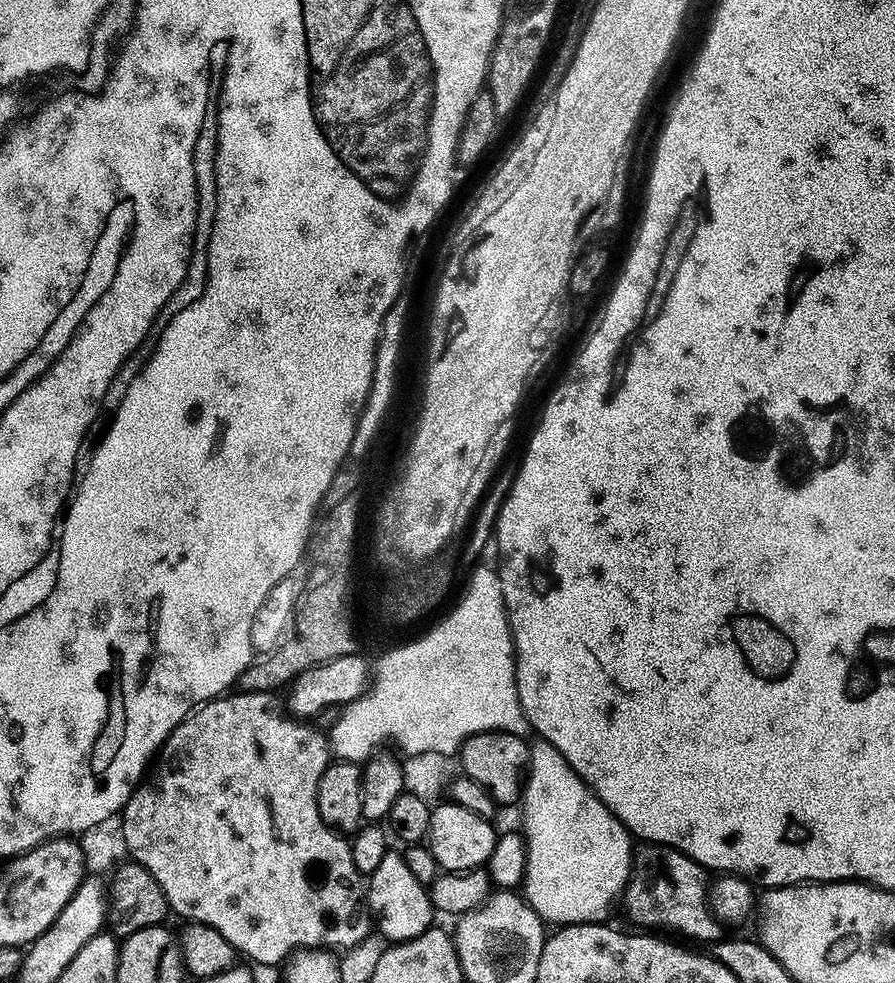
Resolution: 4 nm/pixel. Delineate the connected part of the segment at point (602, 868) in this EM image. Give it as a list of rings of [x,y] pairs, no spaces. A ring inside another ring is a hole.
[[[537,739],[531,745],[530,751],[528,753],[528,763],[530,767],[527,769],[526,772],[526,783],[523,785],[522,788],[522,805],[524,804],[524,814],[522,812],[522,835],[524,843],[527,845],[527,874],[524,877],[524,883],[522,885],[522,892],[525,897],[525,900],[528,901],[528,904],[531,905],[532,909],[539,914],[542,919],[545,920],[545,923],[554,925],[554,926],[563,926],[565,924],[585,924],[585,923],[601,923],[602,921],[605,921],[608,917],[606,917],[609,912],[610,908],[612,906],[612,902],[616,899],[616,901],[623,895],[624,889],[628,887],[628,883],[631,880],[632,873],[634,871],[634,840],[633,837],[630,835],[627,828],[625,828],[624,823],[618,819],[614,815],[613,812],[611,812],[610,809],[604,803],[602,803],[601,800],[599,800],[596,796],[596,793],[592,791],[591,788],[588,787],[587,784],[584,783],[583,780],[581,780],[578,773],[576,773],[572,767],[566,762],[566,758],[556,749],[556,747],[553,746],[553,744],[549,744],[548,741]]]

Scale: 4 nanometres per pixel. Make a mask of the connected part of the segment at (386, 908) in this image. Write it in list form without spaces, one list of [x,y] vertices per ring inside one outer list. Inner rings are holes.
[[[389,850],[367,880],[368,904],[376,911],[376,924],[388,942],[418,938],[418,934],[433,927],[434,909],[429,889],[413,874],[401,853],[399,856],[396,850]]]

